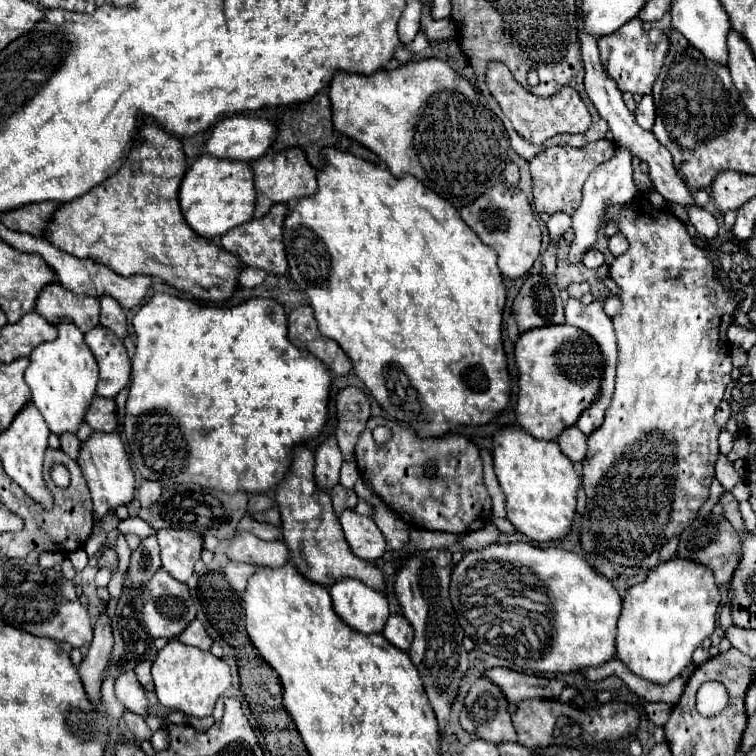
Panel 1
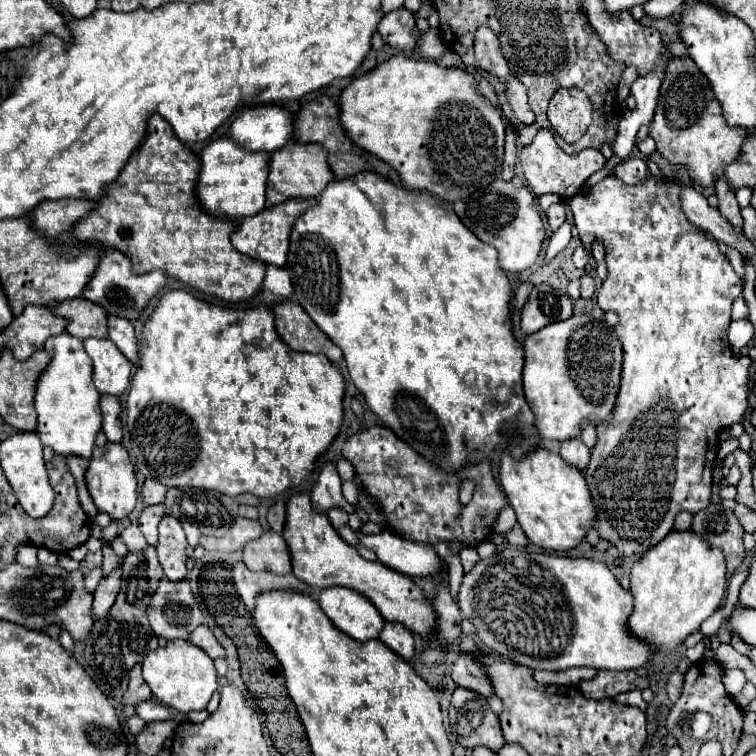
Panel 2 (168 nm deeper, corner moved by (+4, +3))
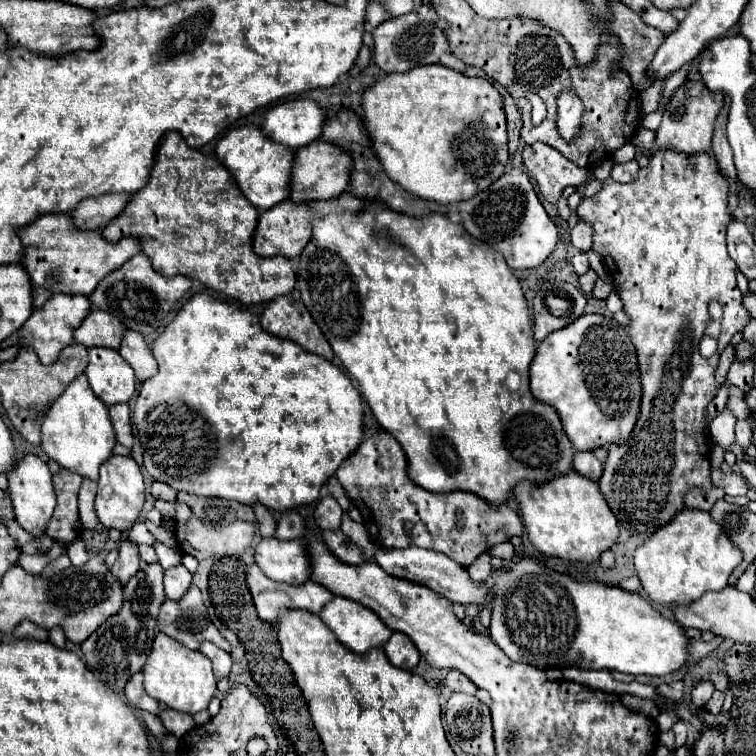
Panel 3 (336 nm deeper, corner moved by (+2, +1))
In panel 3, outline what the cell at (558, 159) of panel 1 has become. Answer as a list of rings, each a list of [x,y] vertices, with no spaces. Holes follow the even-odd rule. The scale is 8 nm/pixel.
[[[547,143],[525,145],[523,163],[549,203],[557,203],[565,187],[577,187],[589,179],[587,167],[577,167]]]

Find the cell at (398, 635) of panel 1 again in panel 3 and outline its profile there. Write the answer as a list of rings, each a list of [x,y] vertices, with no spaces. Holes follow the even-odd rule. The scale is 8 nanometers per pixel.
[[[399,631],[391,635],[391,639],[385,643],[383,649],[393,665],[397,665],[399,669],[407,669],[407,671],[411,671],[419,663],[419,657],[421,657],[417,647],[411,643],[411,639],[407,639],[407,635]]]

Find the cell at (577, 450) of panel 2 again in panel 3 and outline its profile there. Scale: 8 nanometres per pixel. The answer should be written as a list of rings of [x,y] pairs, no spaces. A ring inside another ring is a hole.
[[[579,451],[579,453],[575,453],[575,467],[573,469],[577,473],[589,477],[591,481],[597,481],[601,477],[603,465],[591,451]]]

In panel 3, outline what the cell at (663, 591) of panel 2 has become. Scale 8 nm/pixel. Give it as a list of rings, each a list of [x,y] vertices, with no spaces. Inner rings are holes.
[[[683,509],[635,551],[635,569],[643,591],[661,607],[687,607],[707,591],[727,587],[731,571],[741,563],[741,551],[723,535],[707,511]]]

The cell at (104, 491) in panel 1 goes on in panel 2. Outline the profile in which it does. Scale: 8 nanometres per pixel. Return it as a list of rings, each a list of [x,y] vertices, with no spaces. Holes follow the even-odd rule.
[[[107,443],[105,447],[95,447],[93,449],[93,459],[87,469],[87,487],[89,493],[101,513],[107,513],[111,519],[119,521],[127,517],[137,503],[137,479],[133,465],[129,461],[129,453],[121,443]]]

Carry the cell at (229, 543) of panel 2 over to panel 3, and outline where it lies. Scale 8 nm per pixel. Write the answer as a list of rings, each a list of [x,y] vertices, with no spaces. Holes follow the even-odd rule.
[[[175,503],[177,505],[177,517],[175,517],[175,537],[179,541],[179,549],[183,553],[189,553],[197,559],[205,559],[211,555],[241,555],[253,541],[255,537],[255,525],[247,521],[235,521],[231,525],[221,527],[219,525],[207,525],[199,519],[195,519],[185,503]]]

